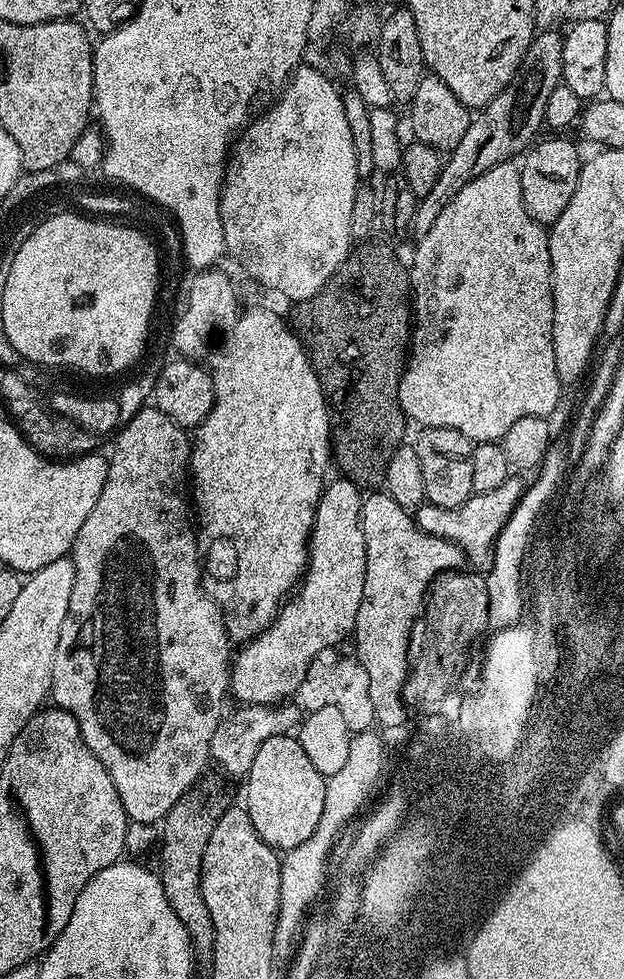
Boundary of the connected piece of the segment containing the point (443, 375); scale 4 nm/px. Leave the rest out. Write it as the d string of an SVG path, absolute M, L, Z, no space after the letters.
M509 162L499 164L486 174L466 182L458 194L434 218L434 226L426 235L415 241L416 253L410 260L410 284L414 289L414 327L410 332L410 351L404 366L404 373L398 386L398 398L405 417L424 428L449 428L458 430L468 440L476 444L503 441L506 430L518 422L518 418L531 416L551 417L551 412L560 404L562 381L558 366L554 362L554 302L552 301L552 263L550 246L545 225L538 224L528 213L522 202L522 178L519 167Z

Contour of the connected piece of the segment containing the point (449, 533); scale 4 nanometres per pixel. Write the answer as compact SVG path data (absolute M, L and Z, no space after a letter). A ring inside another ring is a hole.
M509 475L508 480L502 482L502 486L494 486L494 490L475 493L457 508L443 508L425 502L415 509L416 524L426 534L434 534L434 538L446 538L464 549L469 565L480 566L476 564L484 563L487 565L493 559L493 551L500 532L524 496L526 484L516 476L519 475Z

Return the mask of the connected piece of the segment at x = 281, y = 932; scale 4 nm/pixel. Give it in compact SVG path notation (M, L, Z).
M357 731L353 735L350 754L346 757L342 770L338 770L338 774L327 777L322 818L314 834L310 834L310 838L306 838L302 846L294 846L290 851L283 853L280 862L280 909L276 915L276 933L272 939L273 949L277 953L288 954L293 951L305 925L306 917L313 907L311 904L319 898L320 891L324 888L324 880L326 881L328 876L328 856L341 835L340 827L350 823L357 815L356 820L365 811L364 803L371 798L372 791L380 780L384 748L380 742L381 733L376 732Z

